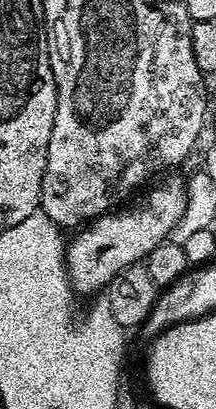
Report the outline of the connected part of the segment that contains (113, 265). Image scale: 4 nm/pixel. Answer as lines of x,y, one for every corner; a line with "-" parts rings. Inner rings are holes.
167,181
156,189
150,189
146,190
147,198
140,205
135,205
132,209
123,207
96,217
94,221
82,226
72,241
70,238
66,242
67,280
76,294
102,294
108,283
121,271
125,271
130,265
140,264
149,255
149,251
153,251
153,247
172,236
187,206
184,182

